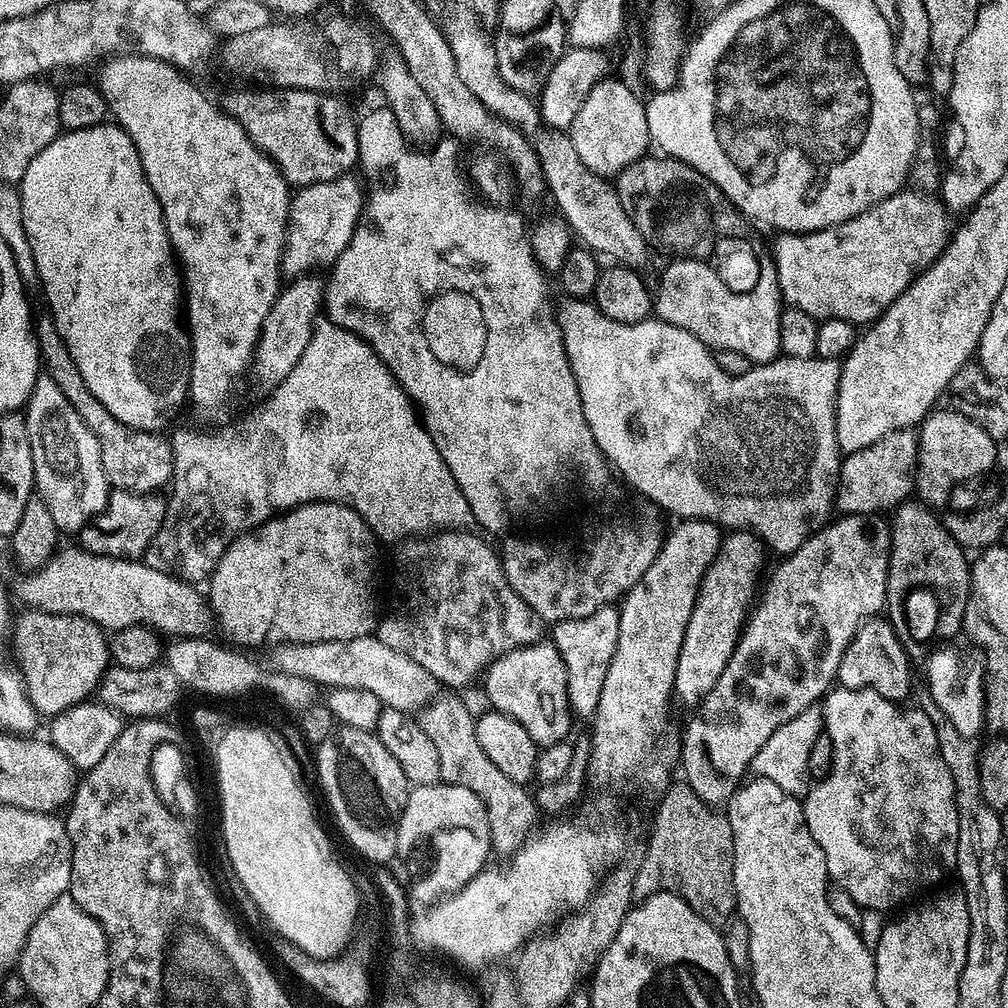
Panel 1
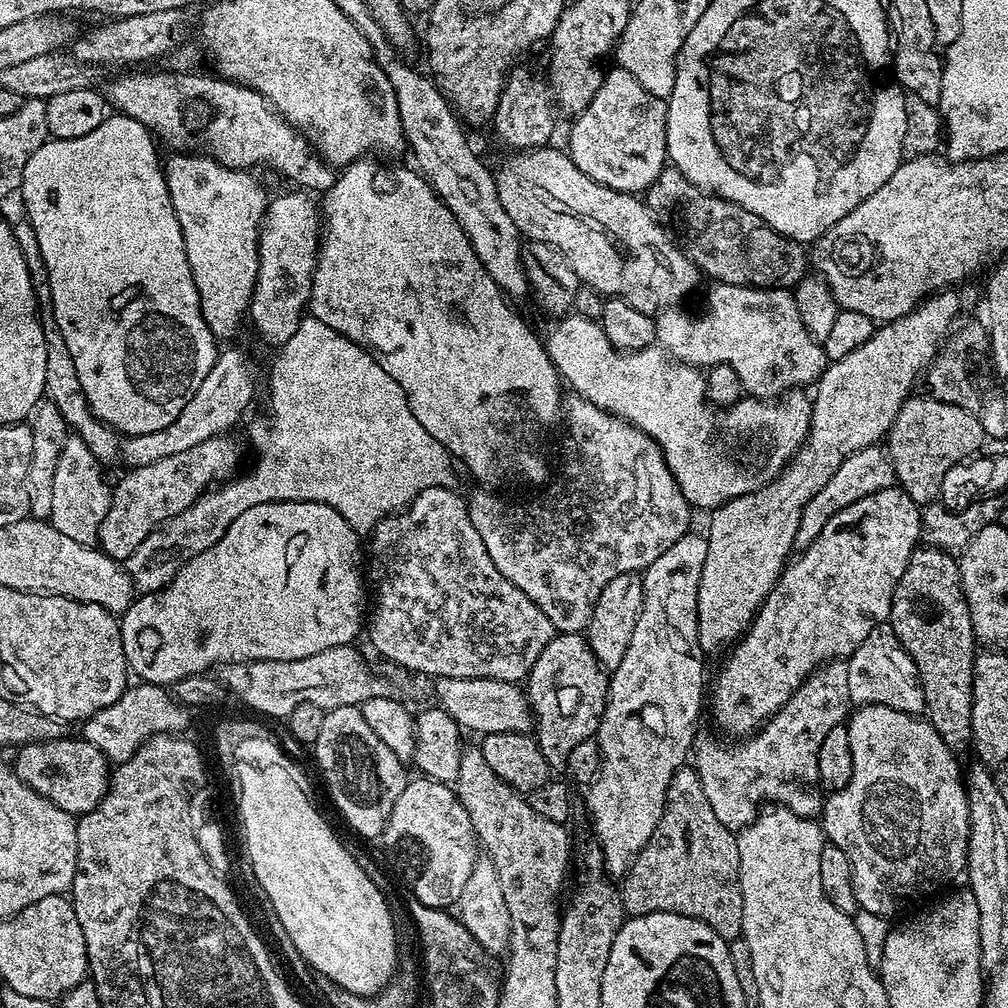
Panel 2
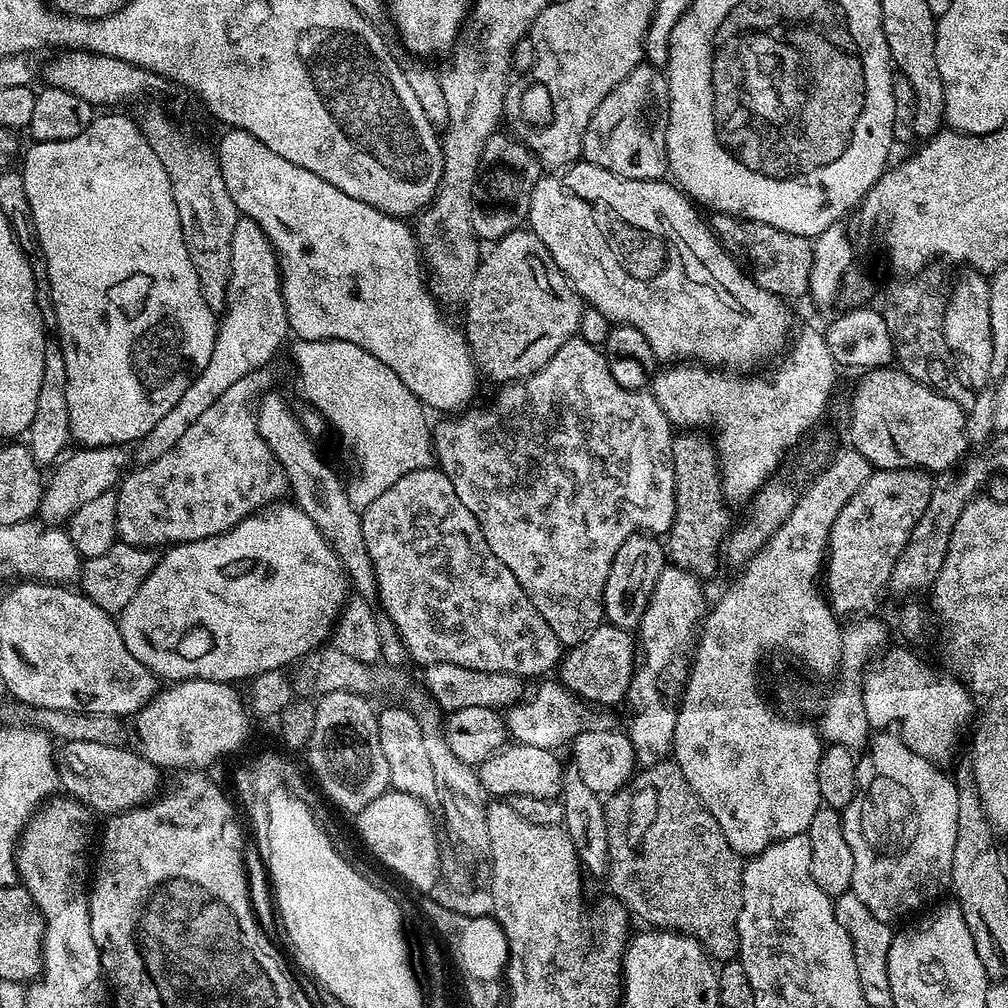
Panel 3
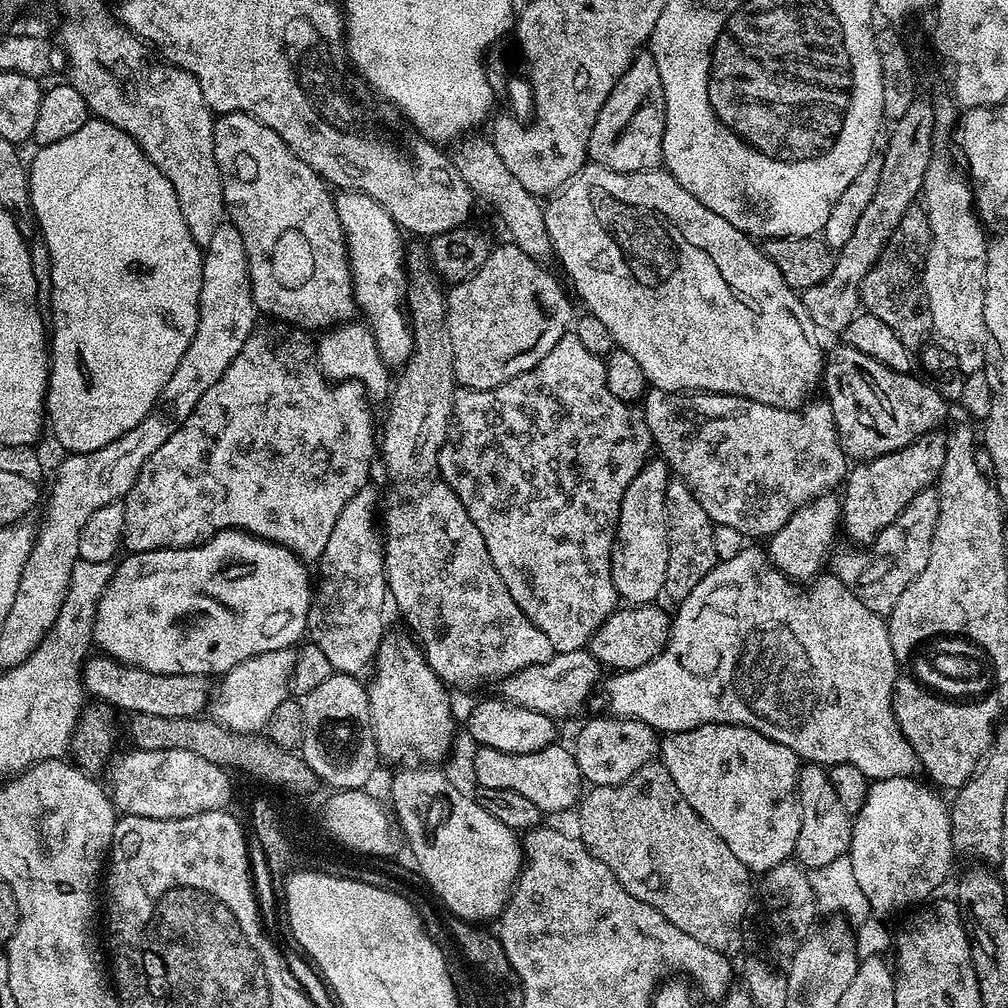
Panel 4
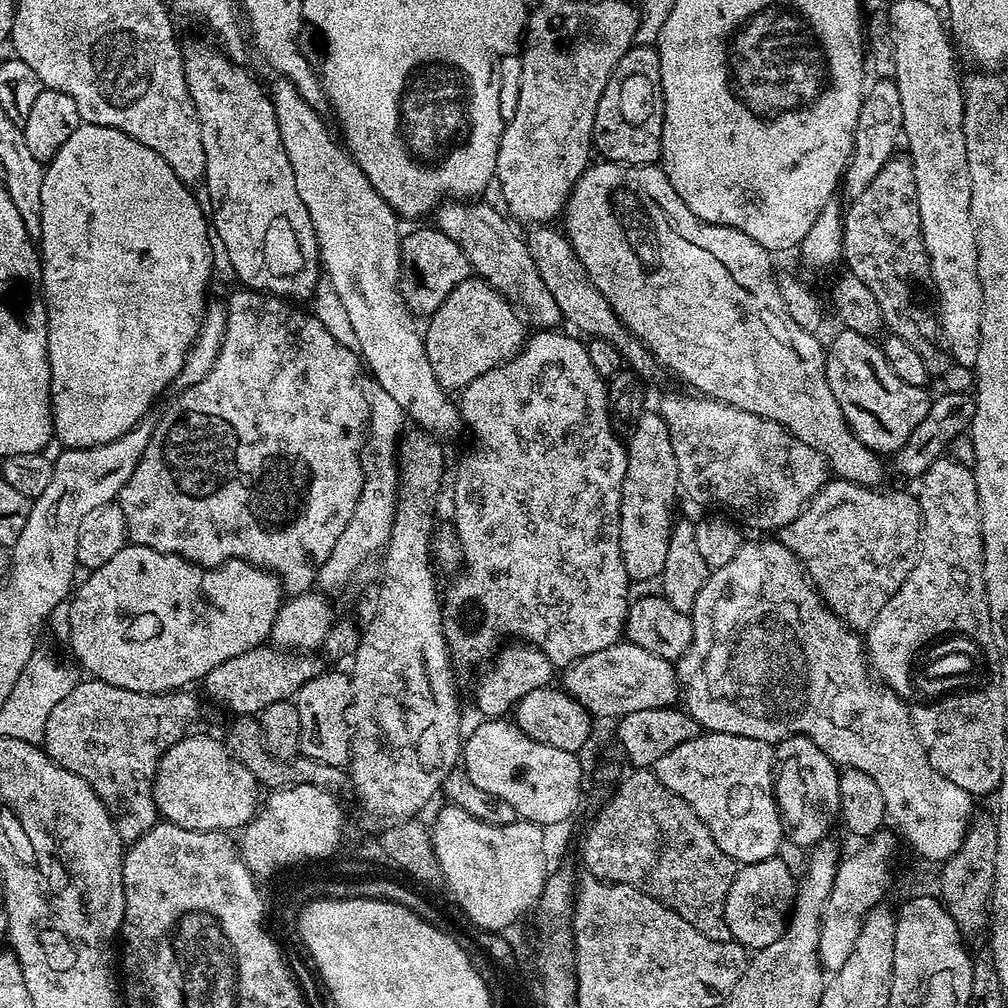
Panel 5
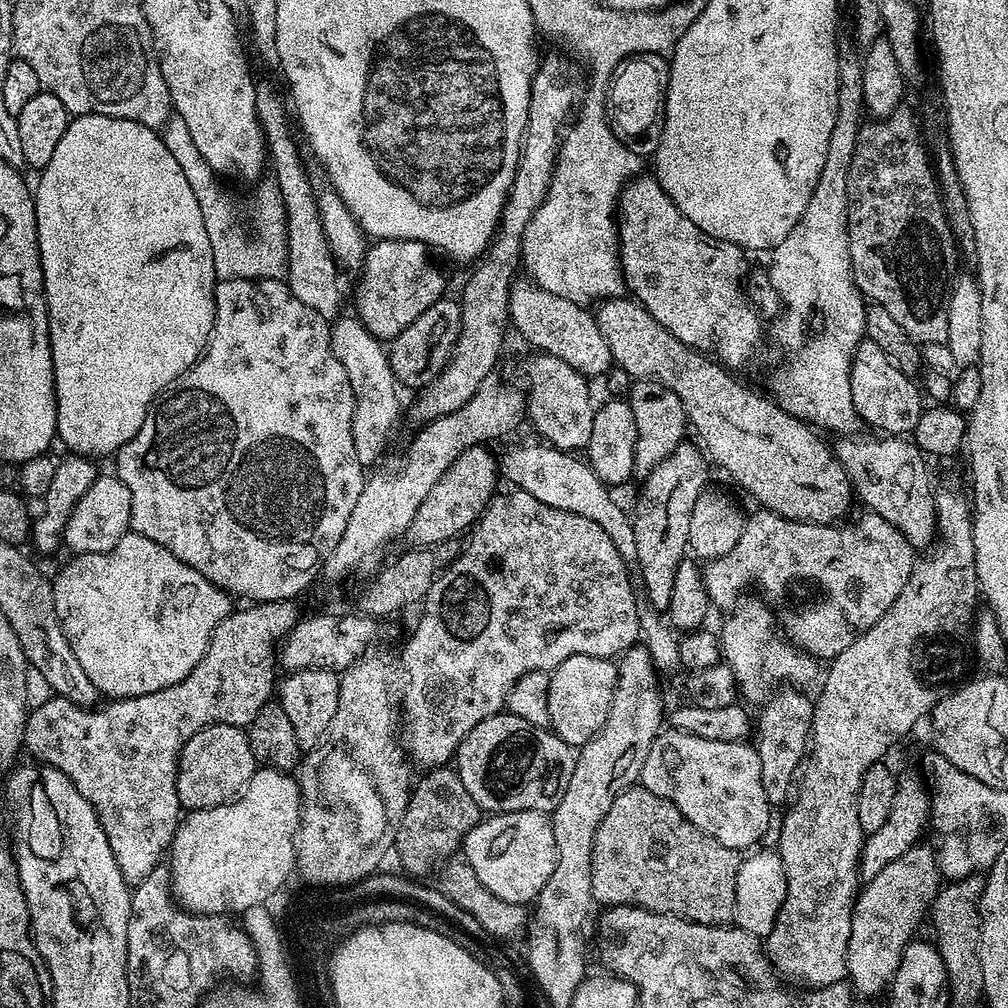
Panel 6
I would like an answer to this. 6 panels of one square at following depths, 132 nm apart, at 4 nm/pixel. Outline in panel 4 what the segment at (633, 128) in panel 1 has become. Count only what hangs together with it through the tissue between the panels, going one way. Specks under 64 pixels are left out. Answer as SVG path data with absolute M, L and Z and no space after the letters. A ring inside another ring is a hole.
M641 50L630 62L630 66L618 78L614 90L610 90L610 98L602 106L596 120L661 120L654 122L654 138L644 136L644 140L632 140L640 144L630 144L628 138L622 138L616 156L612 156L612 162L620 166L620 172L650 172L659 169L664 163L662 154L662 138L664 137L664 123L666 114L664 113L664 87L662 78L658 74L658 62L654 62L651 51Z

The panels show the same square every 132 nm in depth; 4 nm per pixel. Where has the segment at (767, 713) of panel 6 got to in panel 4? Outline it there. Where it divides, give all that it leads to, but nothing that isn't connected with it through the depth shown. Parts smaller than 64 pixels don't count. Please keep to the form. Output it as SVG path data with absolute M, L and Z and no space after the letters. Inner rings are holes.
M805 763L796 782L796 795L800 801L800 829L796 839L795 859L805 869L827 866L836 858L847 856L852 846L853 817L842 807L834 786L830 786L827 771L821 765Z

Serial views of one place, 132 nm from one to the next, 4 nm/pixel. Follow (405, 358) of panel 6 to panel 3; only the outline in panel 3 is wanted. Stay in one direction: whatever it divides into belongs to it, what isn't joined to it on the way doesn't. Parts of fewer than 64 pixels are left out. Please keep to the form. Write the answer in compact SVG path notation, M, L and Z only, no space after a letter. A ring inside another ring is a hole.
M521 226L515 228L510 234L506 234L498 241L491 245L492 248L483 253L478 270L474 274L474 278L468 287L468 294L462 301L464 307L464 324L462 323L462 331L468 337L468 349L472 351L472 359L476 361L476 366L481 377L489 376L492 380L500 380L499 382L515 382L525 380L526 377L534 375L538 370L542 370L542 366L546 366L546 362L550 362L550 358L554 358L554 354L558 354L558 346L562 346L562 342L571 340L577 335L579 330L579 319L586 307L585 301L574 289L572 284L562 274L562 270L558 270L558 266L554 262L554 258L550 258L550 250L546 250L546 246L542 242L542 238L538 238L527 227Z

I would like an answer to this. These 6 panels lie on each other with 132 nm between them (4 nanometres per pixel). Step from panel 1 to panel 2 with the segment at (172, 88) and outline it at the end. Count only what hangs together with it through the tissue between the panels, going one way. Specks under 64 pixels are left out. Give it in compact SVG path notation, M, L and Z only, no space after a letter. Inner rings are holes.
M172 154L164 164L170 202L174 202L174 214L178 214L178 226L182 226L182 242L186 246L190 274L194 278L194 286L198 286L202 318L206 318L210 330L220 342L228 342L224 340L231 338L243 316L245 319L258 278L260 221L264 218L270 196L264 193L263 186L248 172L251 171L227 168L207 154Z

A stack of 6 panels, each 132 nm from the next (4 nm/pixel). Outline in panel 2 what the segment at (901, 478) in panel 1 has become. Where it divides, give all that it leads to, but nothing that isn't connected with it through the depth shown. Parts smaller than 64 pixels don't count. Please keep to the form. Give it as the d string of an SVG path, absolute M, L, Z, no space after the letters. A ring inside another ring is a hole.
M873 446L850 454L850 458L846 458L846 462L842 462L842 466L834 470L830 482L826 482L826 486L822 486L822 490L818 490L818 494L814 494L810 502L806 502L802 518L798 522L795 547L800 550L808 548L818 538L818 534L822 534L822 526L826 526L826 522L830 522L830 518L834 518L838 510L850 506L850 502L858 502L858 498L866 498L866 494L891 488L893 484L892 463L888 461L887 451L883 447Z

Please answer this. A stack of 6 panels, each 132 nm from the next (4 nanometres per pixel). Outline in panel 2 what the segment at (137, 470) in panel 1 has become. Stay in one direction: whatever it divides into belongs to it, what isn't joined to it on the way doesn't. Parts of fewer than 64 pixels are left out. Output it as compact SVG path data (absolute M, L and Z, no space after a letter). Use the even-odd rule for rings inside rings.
M27 220L11 221L12 233L18 242L22 258L26 261L26 268L30 273L31 285L34 286L34 294L39 314L39 324L42 326L42 334L46 338L46 386L44 391L47 399L58 406L58 414L68 423L69 429L86 442L90 454L102 466L108 466L112 459L120 456L122 443L121 433L108 424L103 424L90 410L86 402L86 394L82 394L82 382L78 382L78 370L74 367L74 358L70 358L70 349L66 347L66 338L62 338L62 330L58 329L58 322L54 319L53 299L50 295L49 274L45 268L45 260L42 258L41 246L38 244L38 236L34 228Z

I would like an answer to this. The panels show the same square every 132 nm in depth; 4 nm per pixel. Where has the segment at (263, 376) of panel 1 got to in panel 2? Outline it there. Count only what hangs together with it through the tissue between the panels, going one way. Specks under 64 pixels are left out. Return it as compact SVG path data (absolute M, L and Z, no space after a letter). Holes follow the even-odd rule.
M228 348L217 355L210 374L202 381L202 386L194 390L194 398L182 406L182 411L166 430L154 430L154 434L129 436L121 443L120 456L128 463L129 469L150 466L150 462L162 462L162 458L171 458L198 446L206 440L221 435L223 428L228 428L240 420L240 415L252 404L252 395L256 392L256 380L248 369L248 360L236 348Z

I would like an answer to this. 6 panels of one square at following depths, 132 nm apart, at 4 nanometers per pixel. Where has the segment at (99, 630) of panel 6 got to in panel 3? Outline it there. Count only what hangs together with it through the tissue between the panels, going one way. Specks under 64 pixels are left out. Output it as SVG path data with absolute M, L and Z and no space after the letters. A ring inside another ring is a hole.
M277 502L255 516L247 516L242 522L238 522L222 534L185 544L173 544L163 555L157 559L152 573L138 586L134 598L130 598L127 606L118 613L118 623L126 649L130 650L131 654L142 662L142 665L148 667L153 675L168 682L182 680L222 680L225 682L244 680L243 682L248 682L254 676L261 676L263 672L269 672L275 668L287 669L289 667L287 664L294 663L295 665L301 658L319 649L331 637L336 617L346 607L346 597L350 592L350 581L348 575L344 573L338 554L334 554L326 538L322 538L318 526L314 526L314 522L306 518L306 514L295 502Z

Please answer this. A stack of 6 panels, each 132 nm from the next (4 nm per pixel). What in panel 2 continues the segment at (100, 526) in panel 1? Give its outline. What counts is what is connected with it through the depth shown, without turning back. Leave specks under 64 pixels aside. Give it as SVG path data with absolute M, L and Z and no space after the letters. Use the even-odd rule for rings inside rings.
M224 439L206 440L198 446L190 446L190 450L182 450L182 454L174 454L171 458L162 458L162 462L150 462L150 466L125 471L125 476L112 488L110 510L106 510L106 518L102 518L102 526L98 530L100 551L105 552L111 560L117 562L128 560L130 554L134 554L134 550L138 550L138 546L142 546L142 542L146 542L146 538L150 538L150 534L155 528L160 528L170 518L182 514L182 510L189 508L199 496L204 495L217 482L229 479L240 464L240 448Z

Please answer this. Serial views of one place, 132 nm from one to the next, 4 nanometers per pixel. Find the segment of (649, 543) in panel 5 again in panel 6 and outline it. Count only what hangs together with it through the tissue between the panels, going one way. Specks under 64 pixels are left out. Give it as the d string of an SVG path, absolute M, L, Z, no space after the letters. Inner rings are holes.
M655 378L633 379L626 393L628 404L634 410L634 422L638 430L636 449L634 450L635 475L645 478L659 463L662 463L672 451L685 439L686 417L684 407L673 388L668 388Z

